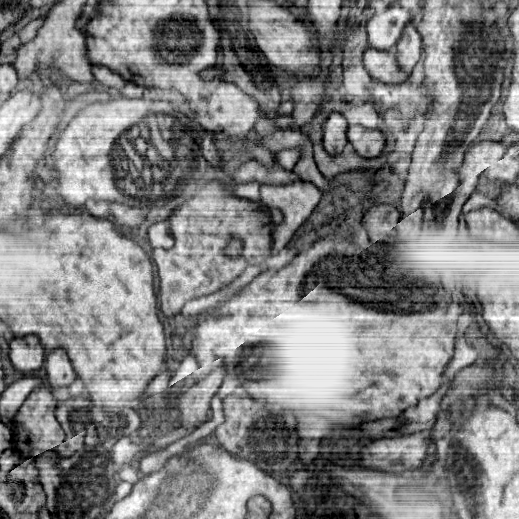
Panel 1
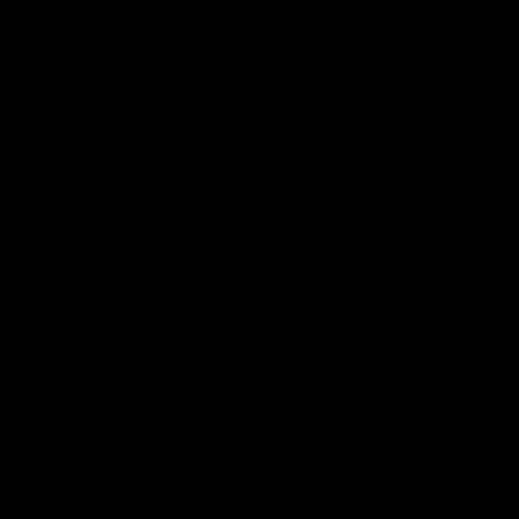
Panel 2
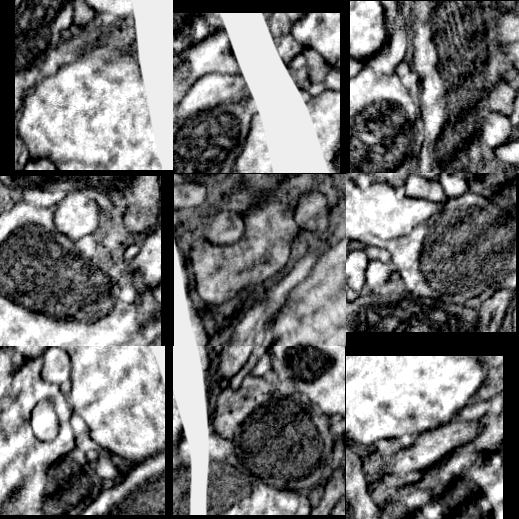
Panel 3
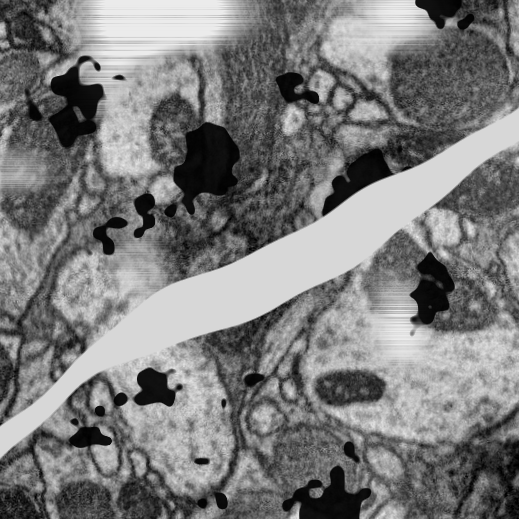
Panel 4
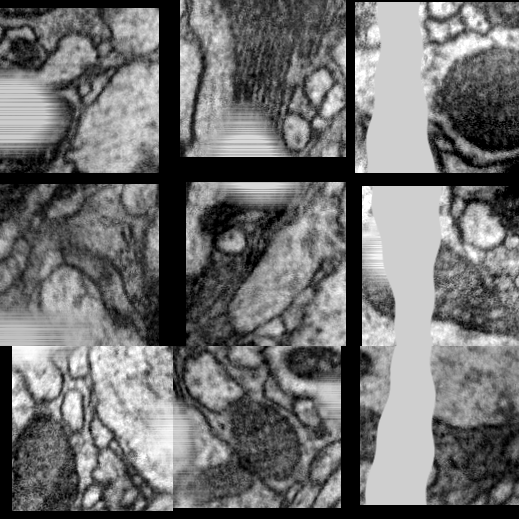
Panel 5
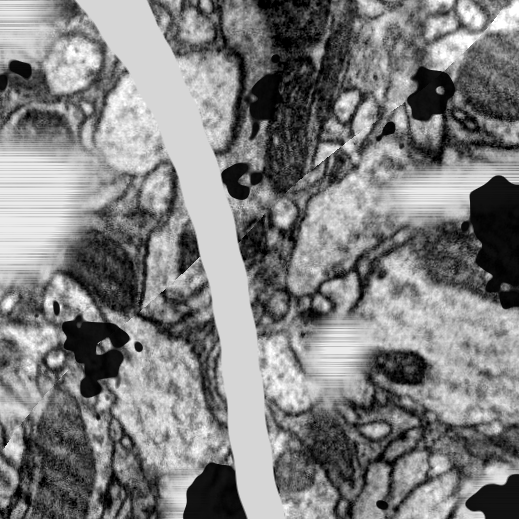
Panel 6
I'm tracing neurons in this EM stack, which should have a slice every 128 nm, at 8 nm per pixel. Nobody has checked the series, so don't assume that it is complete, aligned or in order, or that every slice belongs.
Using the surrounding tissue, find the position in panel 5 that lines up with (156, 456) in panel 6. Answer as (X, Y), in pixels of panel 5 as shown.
(147, 456)

